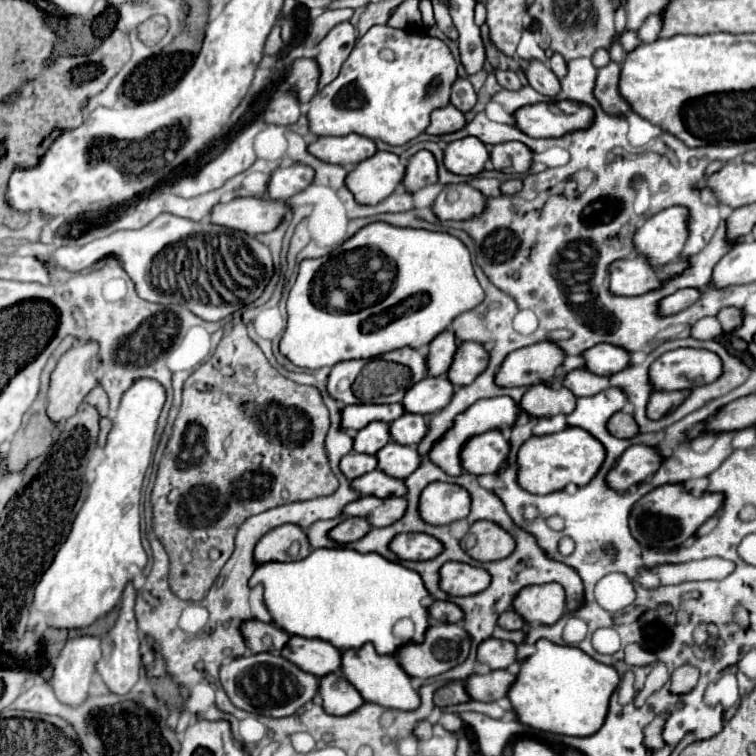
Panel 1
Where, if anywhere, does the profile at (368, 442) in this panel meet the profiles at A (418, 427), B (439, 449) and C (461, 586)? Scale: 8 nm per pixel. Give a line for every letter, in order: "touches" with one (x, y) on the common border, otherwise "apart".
A: touches (389, 432)
B: apart
C: apart

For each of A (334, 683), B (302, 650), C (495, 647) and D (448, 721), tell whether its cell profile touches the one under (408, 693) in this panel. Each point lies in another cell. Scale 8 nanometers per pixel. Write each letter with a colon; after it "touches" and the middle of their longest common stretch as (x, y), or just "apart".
A: touches (352, 685)
B: touches (340, 660)
C: apart
D: apart

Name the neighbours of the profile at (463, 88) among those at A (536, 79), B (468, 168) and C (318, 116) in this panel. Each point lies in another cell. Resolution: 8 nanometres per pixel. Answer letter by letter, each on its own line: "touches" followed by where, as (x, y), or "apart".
A: apart
B: apart
C: touches (451, 89)

